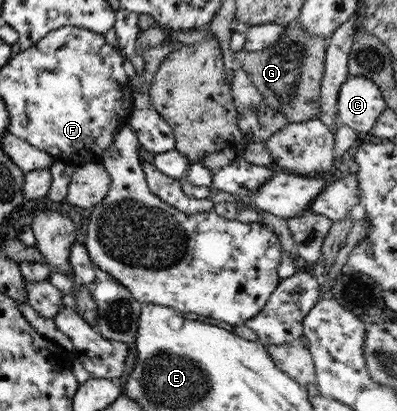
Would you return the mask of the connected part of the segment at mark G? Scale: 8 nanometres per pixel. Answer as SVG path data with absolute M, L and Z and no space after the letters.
M289 23L283 26L283 37L279 39L279 43L275 43L273 47L265 47L261 51L251 52L241 49L234 53L234 62L236 67L241 67L245 71L250 85L256 89L267 107L279 111L289 123L306 122L319 115L320 84L324 72L325 43L323 40L325 38L317 35L309 37L305 29L297 27L295 23L293 25Z

